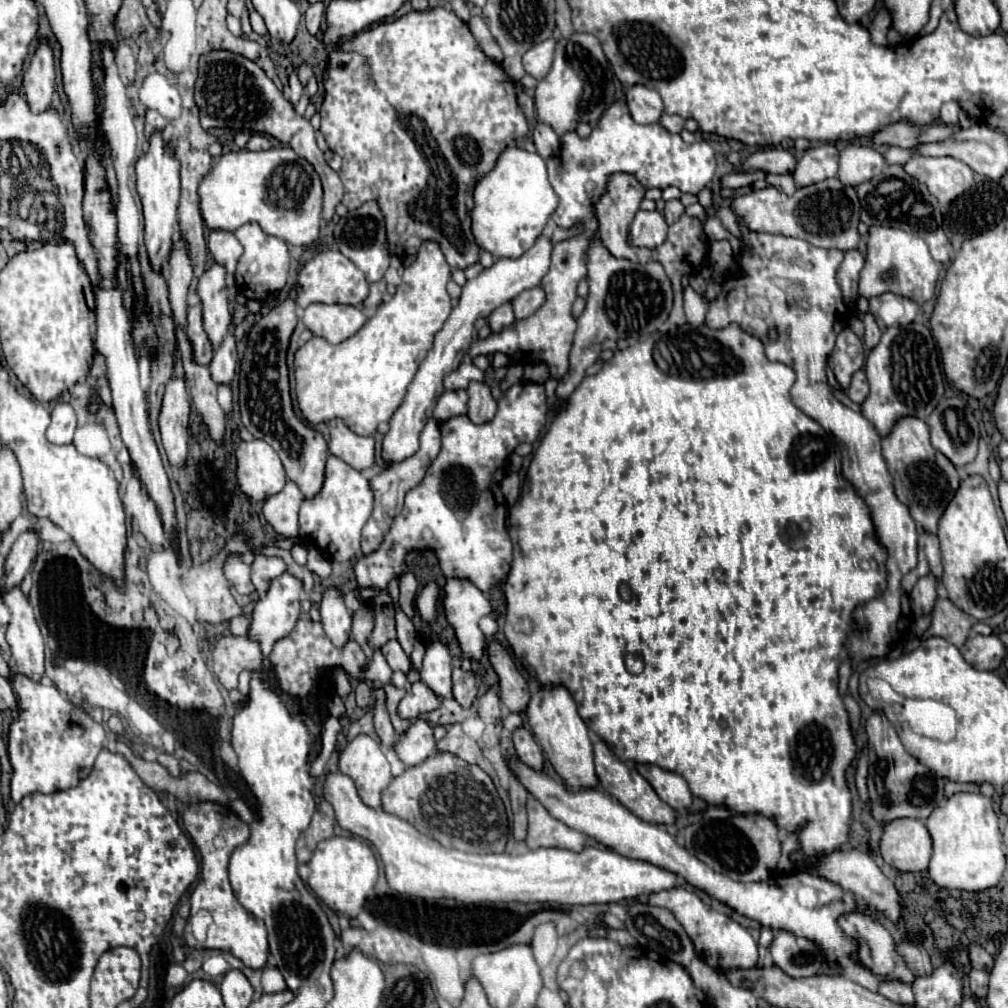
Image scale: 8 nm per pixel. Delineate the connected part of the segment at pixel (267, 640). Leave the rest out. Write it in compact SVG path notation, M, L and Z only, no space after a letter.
M283 572L279 578L275 578L271 582L267 596L255 604L253 620L251 620L251 628L249 628L249 638L257 640L261 644L263 654L269 654L275 640L287 636L293 630L293 626L299 618L299 612L301 612L301 590L303 590L301 582L295 576L291 576L289 572Z

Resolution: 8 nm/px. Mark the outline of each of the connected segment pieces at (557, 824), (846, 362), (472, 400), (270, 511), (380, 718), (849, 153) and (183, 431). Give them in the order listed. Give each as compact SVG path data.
M533 796L527 800L527 814L529 830L525 842L529 848L567 848L573 852L585 848L585 834L553 818Z
M845 328L835 344L835 350L829 356L831 364L833 364L833 372L835 378L839 380L839 384L843 388L849 386L853 372L861 370L865 364L865 350L863 350L863 342L851 332L851 328Z
M471 382L467 392L469 392L469 410L467 410L469 420L473 424L487 424L487 420L493 420L497 402L493 400L489 386L481 382Z
M287 482L285 488L273 496L269 496L263 504L263 514L267 522L279 532L281 536L299 536L297 526L297 514L299 506L305 500L305 496L299 492L295 482Z
M375 690L375 698L377 698L377 702L375 702L375 716L373 716L373 720L375 720L377 736L381 738L381 742L385 746L393 746L395 740L397 740L397 734L395 734L395 730L391 726L387 710L385 710L385 694L383 694L383 690Z
M847 144L839 152L839 180L849 186L857 186L873 176L879 176L883 166L885 158L873 146Z
M171 378L163 396L163 408L159 414L159 428L163 446L171 466L185 464L187 458L187 440L189 440L189 394L185 380Z

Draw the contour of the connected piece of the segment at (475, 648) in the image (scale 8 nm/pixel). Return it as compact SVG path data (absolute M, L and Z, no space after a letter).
M447 578L443 592L445 616L455 628L463 654L479 660L485 648L485 636L479 630L479 620L493 612L491 598L467 578Z

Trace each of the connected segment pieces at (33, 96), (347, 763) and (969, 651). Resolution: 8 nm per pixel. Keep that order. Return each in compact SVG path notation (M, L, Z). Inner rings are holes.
M47 38L39 42L29 68L23 74L23 88L33 112L49 108L55 90L55 58Z
M367 734L353 738L339 756L339 770L355 782L367 806L381 808L381 790L389 786L393 776L379 742Z
M975 634L963 646L965 660L979 670L997 670L1005 654L1007 648L997 634L989 634L989 636Z

